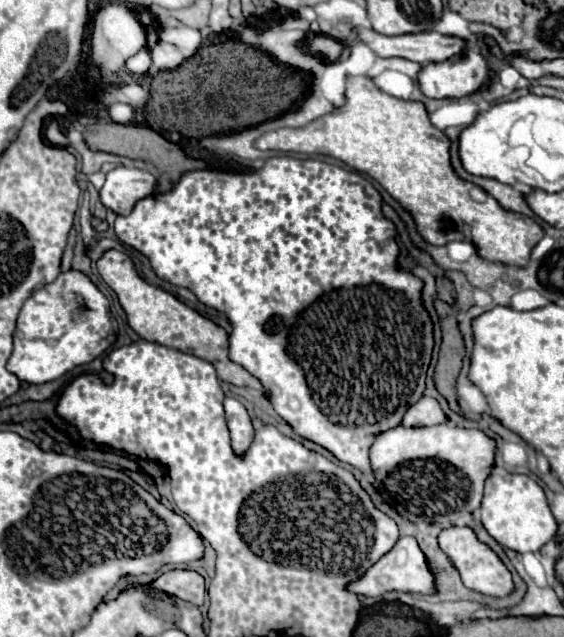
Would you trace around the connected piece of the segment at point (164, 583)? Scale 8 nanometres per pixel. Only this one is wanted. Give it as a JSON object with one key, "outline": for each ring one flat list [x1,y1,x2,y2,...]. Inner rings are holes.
{"outline":[[171,570,167,574,161,574,151,586,197,606,203,604,205,598,205,582,193,570]]}

